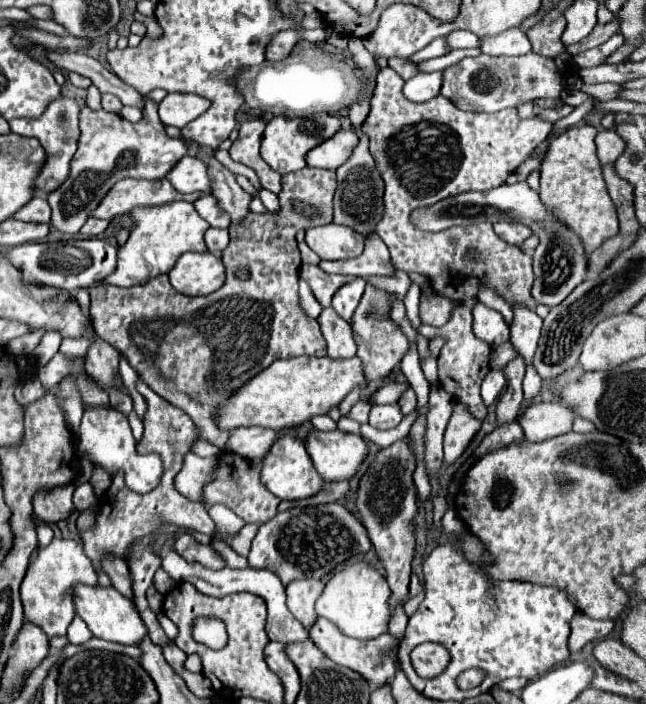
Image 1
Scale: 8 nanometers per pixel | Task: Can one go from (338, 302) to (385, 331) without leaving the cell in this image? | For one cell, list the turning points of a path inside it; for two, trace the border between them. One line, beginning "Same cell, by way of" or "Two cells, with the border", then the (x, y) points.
Two cells, with the border (352, 324), (353, 315), (356, 313), (357, 307), (360, 305), (363, 293), (365, 292), (366, 282)

